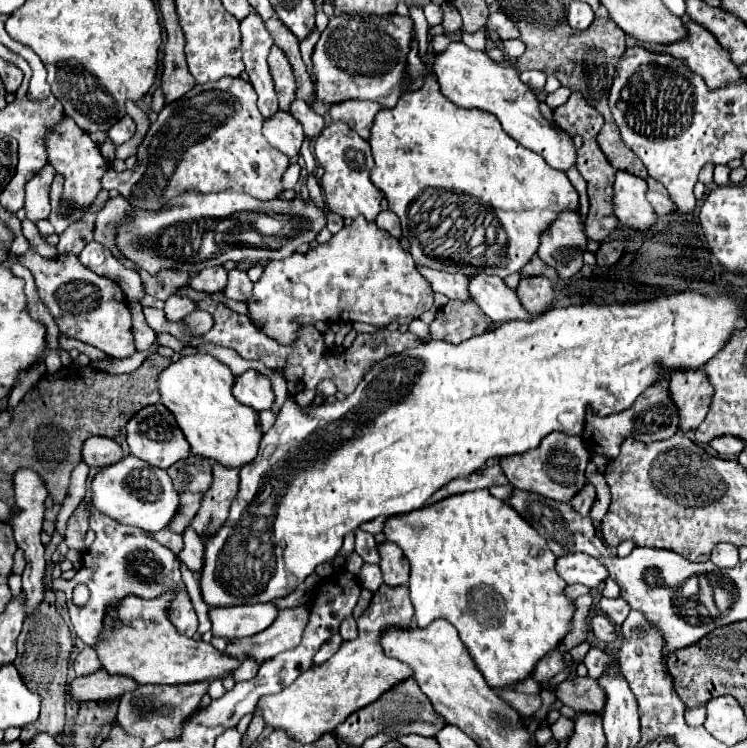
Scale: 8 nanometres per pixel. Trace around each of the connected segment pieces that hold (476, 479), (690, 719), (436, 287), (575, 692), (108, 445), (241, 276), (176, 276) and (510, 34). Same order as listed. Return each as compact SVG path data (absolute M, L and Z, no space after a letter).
M494 464L490 468L484 468L484 470L476 472L476 474L472 474L472 478L452 480L452 486L444 486L444 490L438 490L432 496L432 502L436 502L438 498L452 496L452 494L470 492L470 490L478 490L478 488L492 488L492 486L500 486L500 484L508 484L508 478L504 476L500 464Z
M698 706L698 708L692 708L692 710L686 710L686 724L692 726L692 728L698 728L704 724L704 718L706 718L706 710L704 706Z
M416 266L418 272L432 284L434 292L446 294L448 298L458 298L458 300L468 300L468 278L464 274L450 274L444 270L434 270L428 266Z
M588 676L564 680L552 688L554 696L576 712L600 712L604 706L604 692Z
M92 436L88 438L88 442L84 442L84 454L82 460L88 466L108 466L114 462L120 462L124 458L124 450L122 446L106 436Z
M230 270L228 272L228 284L224 288L224 294L232 300L238 300L238 302L246 302L248 300L248 294L252 292L252 280L248 278L246 272L240 272L240 270Z
M164 268L158 274L150 274L146 270L140 270L146 294L158 298L158 300L166 300L168 296L172 296L178 288L188 284L188 272L180 272L180 270L172 270L172 268Z
M494 12L488 16L488 22L486 22L486 30L494 30L498 32L498 36L502 40L508 40L508 38L518 38L518 30L516 30L516 24L506 18L502 12Z

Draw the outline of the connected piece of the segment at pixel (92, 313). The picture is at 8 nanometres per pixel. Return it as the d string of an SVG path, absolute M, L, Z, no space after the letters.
M30 248L16 260L32 272L38 296L54 316L64 336L96 346L114 358L126 358L136 352L132 338L132 314L122 288L114 280L94 274L80 262L76 254L58 254L56 258L44 258L34 248Z

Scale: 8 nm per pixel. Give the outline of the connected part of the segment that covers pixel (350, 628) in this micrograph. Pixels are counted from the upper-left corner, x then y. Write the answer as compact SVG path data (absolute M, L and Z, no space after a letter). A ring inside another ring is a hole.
M350 616L350 618L346 618L344 622L342 622L342 626L340 626L340 636L344 638L344 640L354 640L356 636L358 636L358 630L356 630L356 620Z

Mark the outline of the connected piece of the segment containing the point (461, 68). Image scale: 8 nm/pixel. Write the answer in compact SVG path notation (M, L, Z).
M454 40L440 54L432 56L432 72L440 82L440 90L448 100L462 108L482 108L492 112L506 134L522 146L540 154L552 168L566 172L576 162L576 148L566 132L556 132L538 112L538 98L518 76L518 70L502 60L494 62L486 50L472 50L462 40Z

